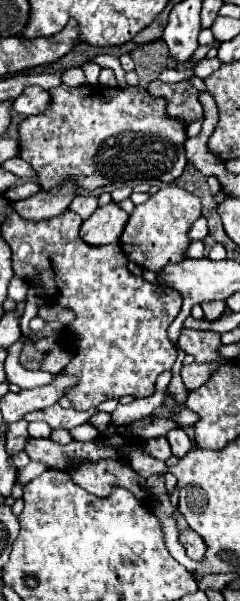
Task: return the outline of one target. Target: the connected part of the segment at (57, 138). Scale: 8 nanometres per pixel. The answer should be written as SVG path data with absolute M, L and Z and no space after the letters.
M57 86L51 88L51 108L47 112L29 116L19 126L21 140L21 158L29 162L37 174L43 190L59 188L63 180L71 178L79 188L93 192L95 188L121 184L129 180L161 180L173 182L181 176L187 158L185 158L185 140L187 126L179 118L171 118L165 110L163 98L153 98L145 88L125 86L125 88L107 88L107 86Z

